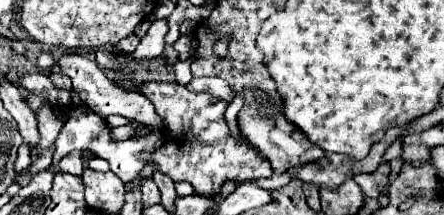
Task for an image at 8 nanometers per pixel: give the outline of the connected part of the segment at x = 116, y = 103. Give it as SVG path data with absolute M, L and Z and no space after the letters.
M64 52L60 58L58 58L58 66L62 70L62 74L70 76L72 78L72 84L74 84L74 90L78 92L78 96L82 98L82 102L92 110L96 112L100 118L108 118L112 114L120 114L128 120L138 120L142 124L148 124L152 126L154 130L160 130L164 132L164 120L156 114L156 108L152 106L152 102L148 98L144 98L142 94L138 92L126 92L122 90L120 86L116 86L104 72L102 68L98 68L96 62L92 62L90 58L86 58L84 54L78 54L78 52Z

